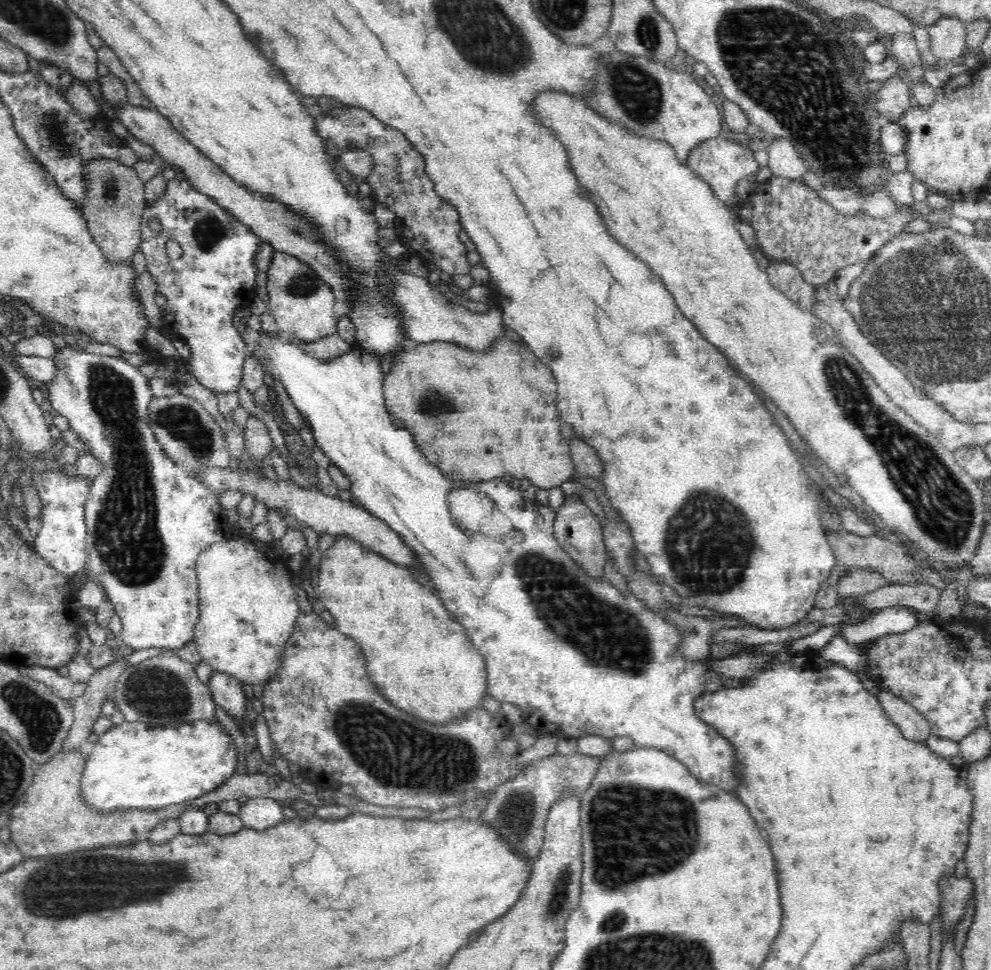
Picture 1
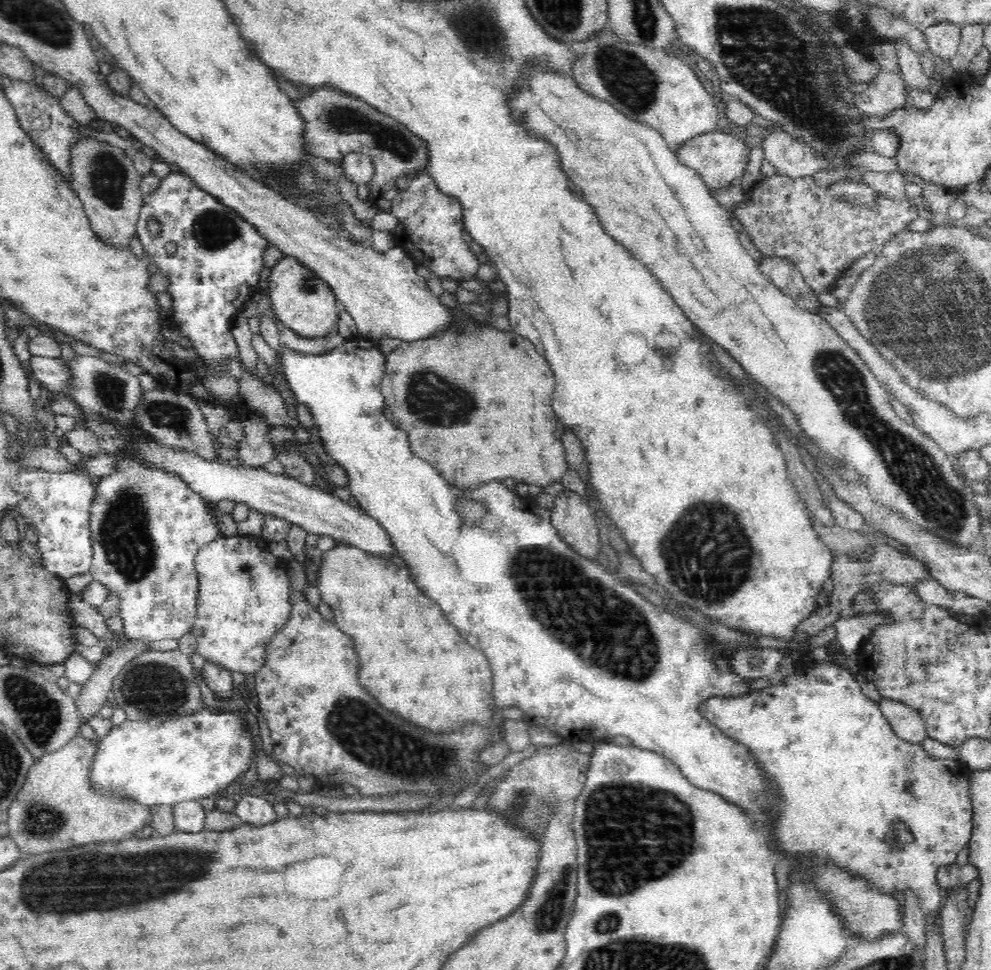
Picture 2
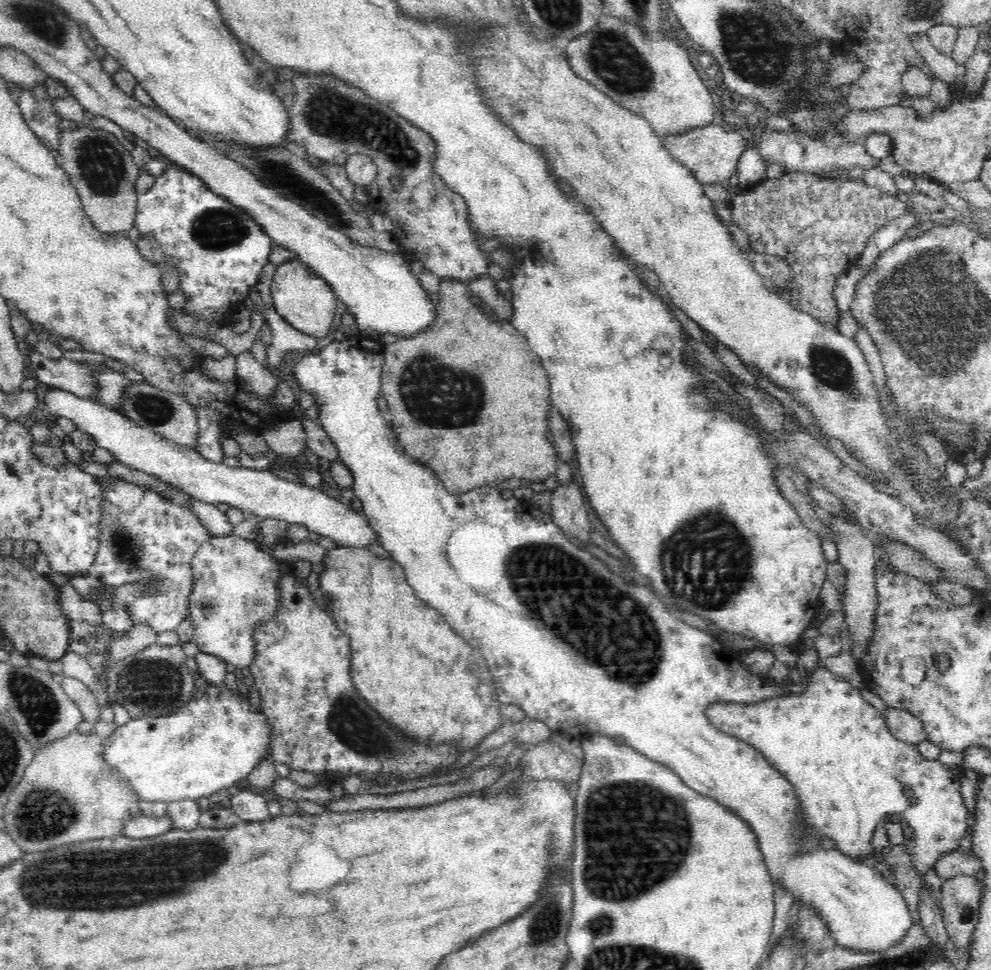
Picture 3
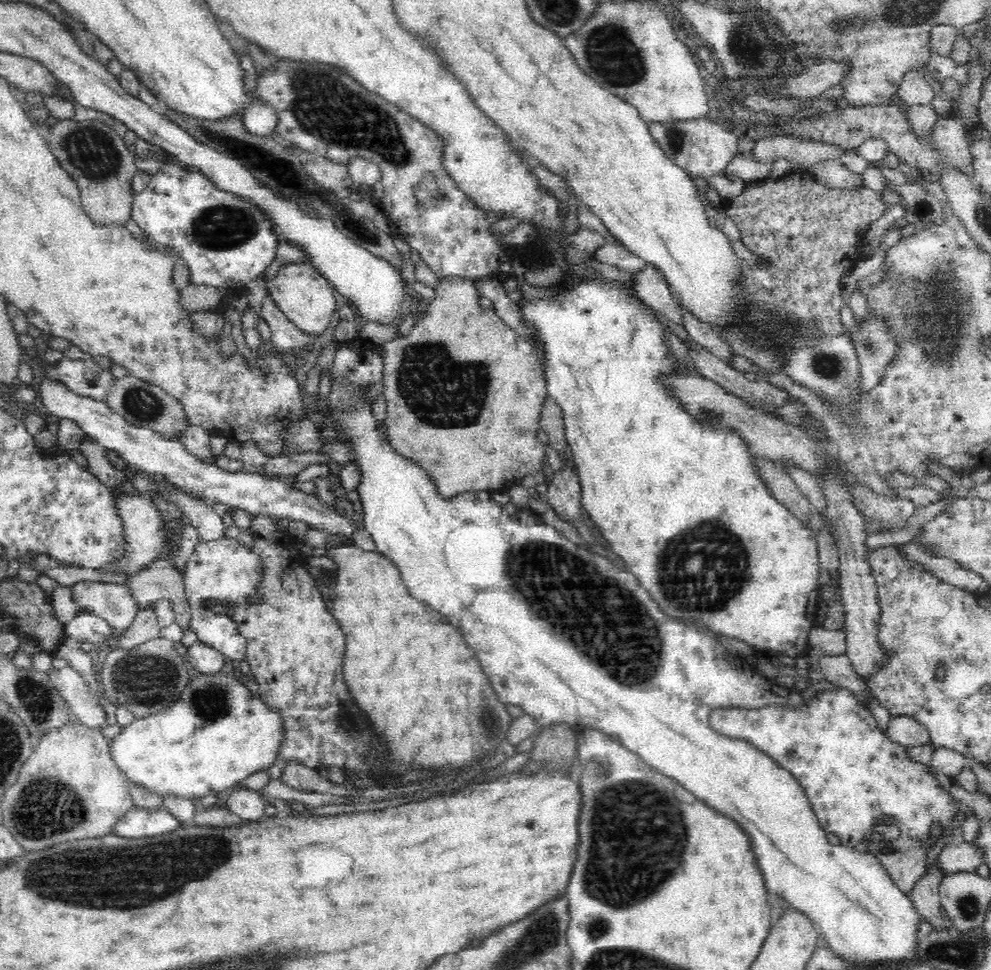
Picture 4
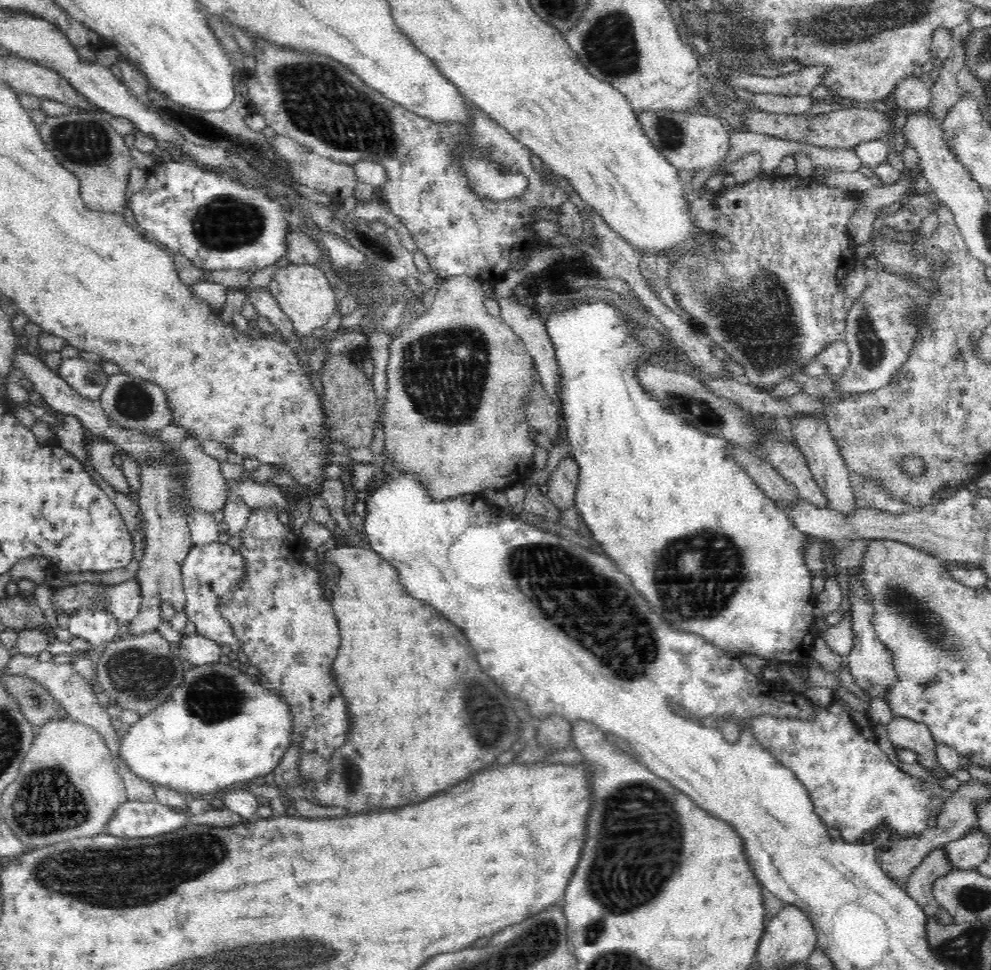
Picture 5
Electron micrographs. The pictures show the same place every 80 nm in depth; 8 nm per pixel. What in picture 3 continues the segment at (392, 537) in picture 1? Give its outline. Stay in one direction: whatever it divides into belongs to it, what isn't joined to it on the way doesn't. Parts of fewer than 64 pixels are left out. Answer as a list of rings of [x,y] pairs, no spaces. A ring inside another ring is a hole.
[[[50,389],[45,394],[45,404],[50,415],[70,419],[75,423],[77,429],[91,435],[98,447],[110,451],[114,460],[135,468],[136,470],[154,475],[168,485],[178,487],[184,493],[190,495],[192,499],[200,502],[214,503],[226,502],[231,507],[241,508],[243,512],[254,514],[261,521],[265,518],[276,518],[285,520],[290,525],[304,525],[309,532],[315,532],[321,536],[328,536],[338,547],[353,547],[369,550],[369,546],[379,544],[378,535],[368,522],[368,517],[362,515],[334,497],[323,493],[320,488],[305,486],[301,483],[290,482],[284,478],[274,475],[271,470],[256,470],[252,468],[230,467],[224,463],[216,464],[204,458],[198,451],[191,450],[188,446],[175,444],[164,440],[160,434],[137,426],[130,418],[122,413],[112,411],[92,399],[81,399],[79,396],[60,389]]]

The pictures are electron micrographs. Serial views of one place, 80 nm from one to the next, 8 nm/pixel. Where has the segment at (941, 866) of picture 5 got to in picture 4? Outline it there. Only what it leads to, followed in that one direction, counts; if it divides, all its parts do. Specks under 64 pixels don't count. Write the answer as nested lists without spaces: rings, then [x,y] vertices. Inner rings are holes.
[[[936,864],[915,884],[912,890],[914,908],[921,919],[935,929],[935,932],[944,932],[948,928],[945,917],[942,916],[942,906],[939,886],[944,873]]]

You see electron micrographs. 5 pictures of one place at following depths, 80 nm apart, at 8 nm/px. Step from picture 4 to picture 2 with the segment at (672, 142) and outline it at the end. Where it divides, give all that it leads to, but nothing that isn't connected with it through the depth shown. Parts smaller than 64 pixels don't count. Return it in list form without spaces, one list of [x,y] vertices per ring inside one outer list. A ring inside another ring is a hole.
[[[716,129],[688,140],[679,148],[677,157],[684,166],[696,170],[711,192],[716,194],[730,188],[734,180],[742,180],[749,165],[750,151],[751,149],[746,146],[740,136],[734,137]]]

